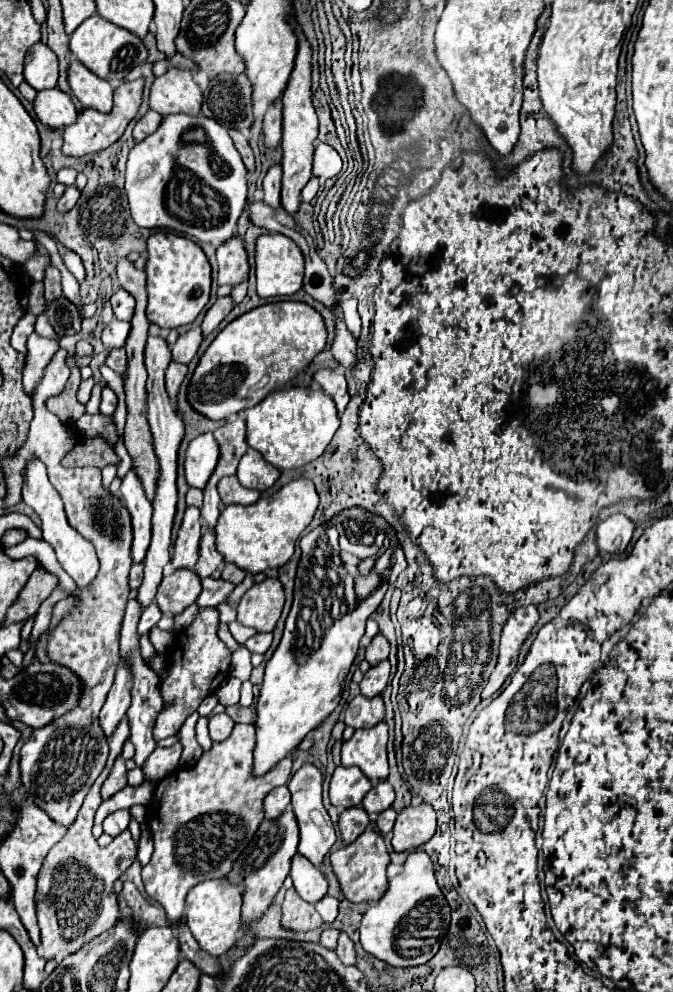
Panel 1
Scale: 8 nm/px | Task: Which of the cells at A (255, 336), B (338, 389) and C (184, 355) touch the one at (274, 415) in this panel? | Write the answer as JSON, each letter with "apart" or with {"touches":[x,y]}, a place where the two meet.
{"A":{"touches":[265,397]},"B":{"touches":[332,399]},"C":"apart"}

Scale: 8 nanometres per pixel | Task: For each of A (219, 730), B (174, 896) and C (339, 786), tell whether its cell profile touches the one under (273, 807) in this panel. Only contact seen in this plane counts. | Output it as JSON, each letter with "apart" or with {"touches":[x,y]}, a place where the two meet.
{"A":"apart","B":{"touches":[266,796]},"C":"apart"}

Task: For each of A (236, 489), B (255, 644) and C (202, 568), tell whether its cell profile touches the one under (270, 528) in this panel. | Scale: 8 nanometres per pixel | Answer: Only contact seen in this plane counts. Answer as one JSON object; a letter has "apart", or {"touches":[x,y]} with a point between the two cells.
{"A":{"touches":[241,504]},"B":"apart","C":{"touches":[217,549]}}

